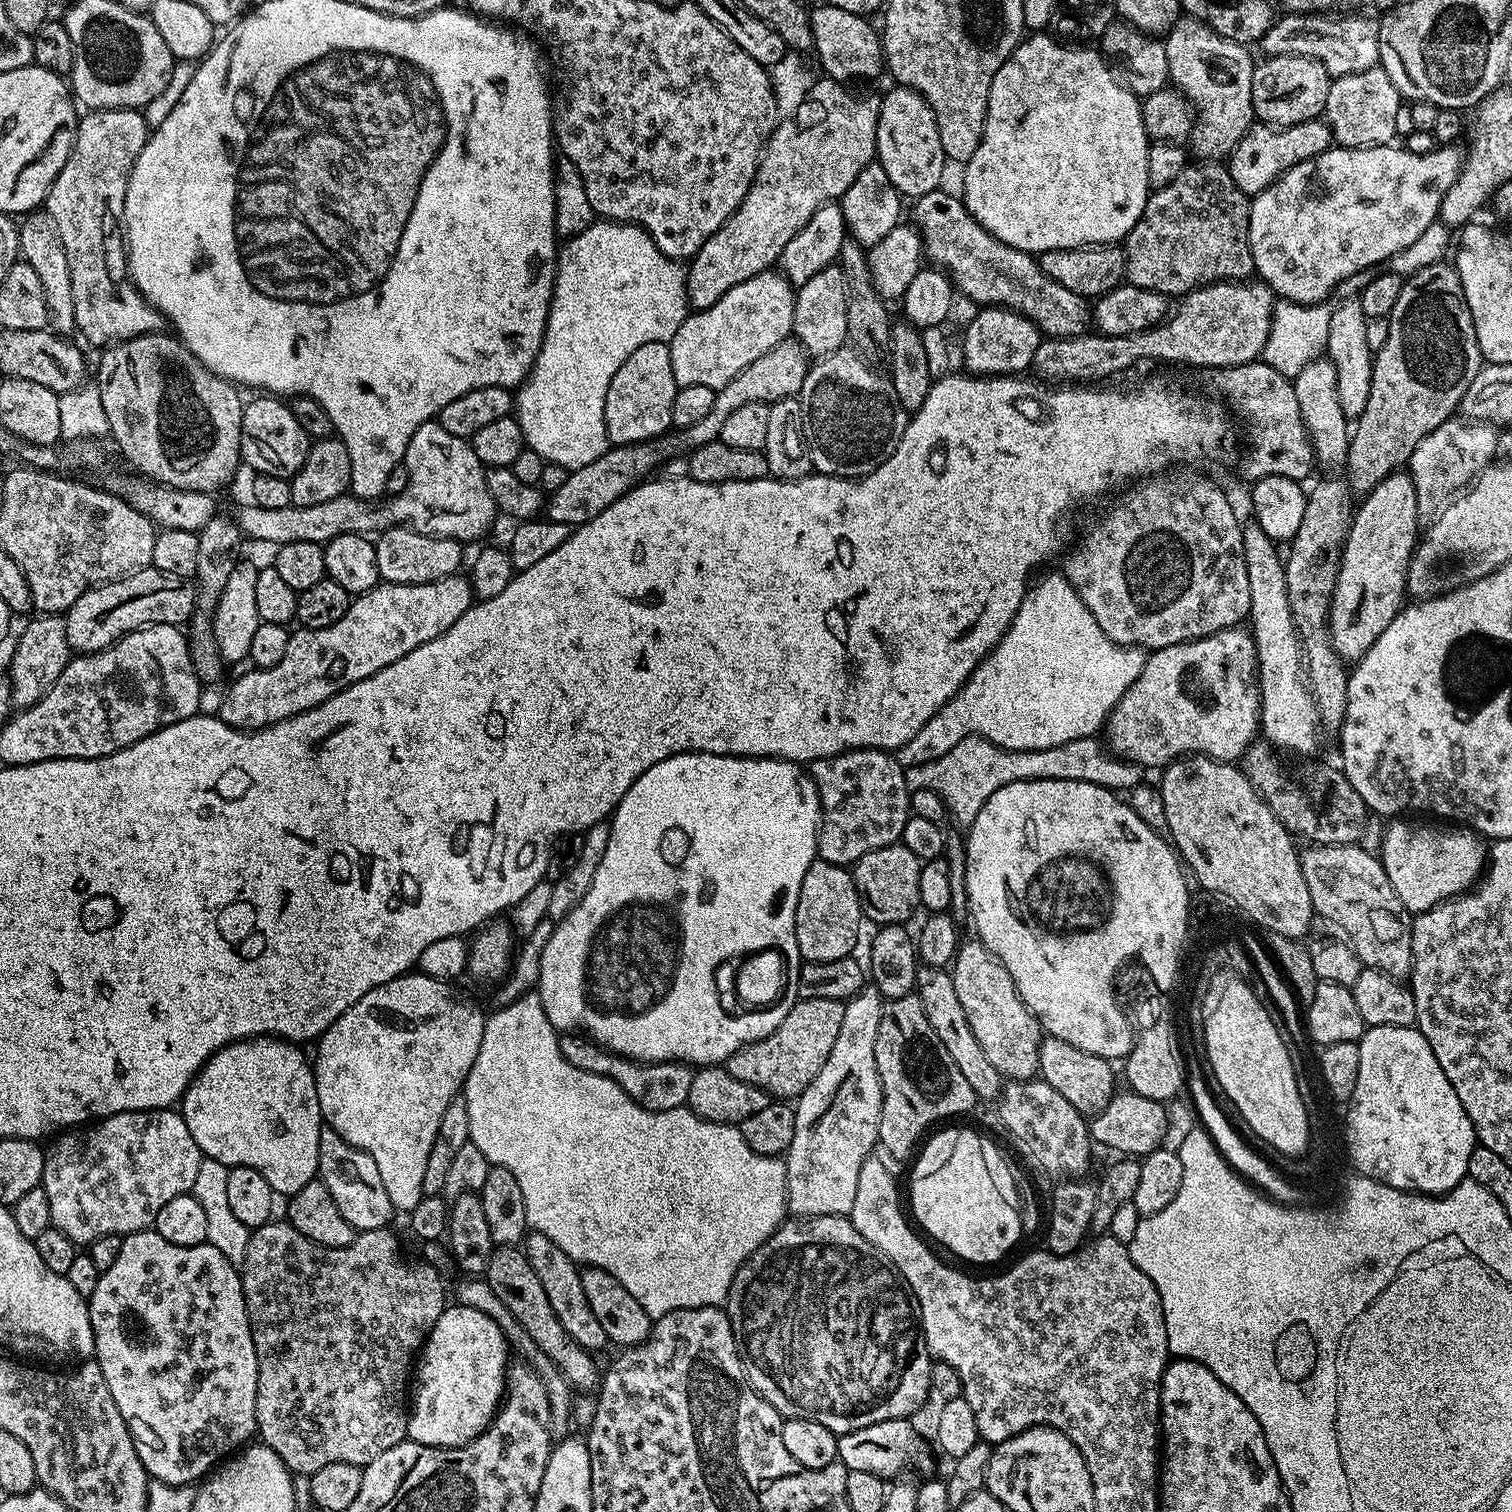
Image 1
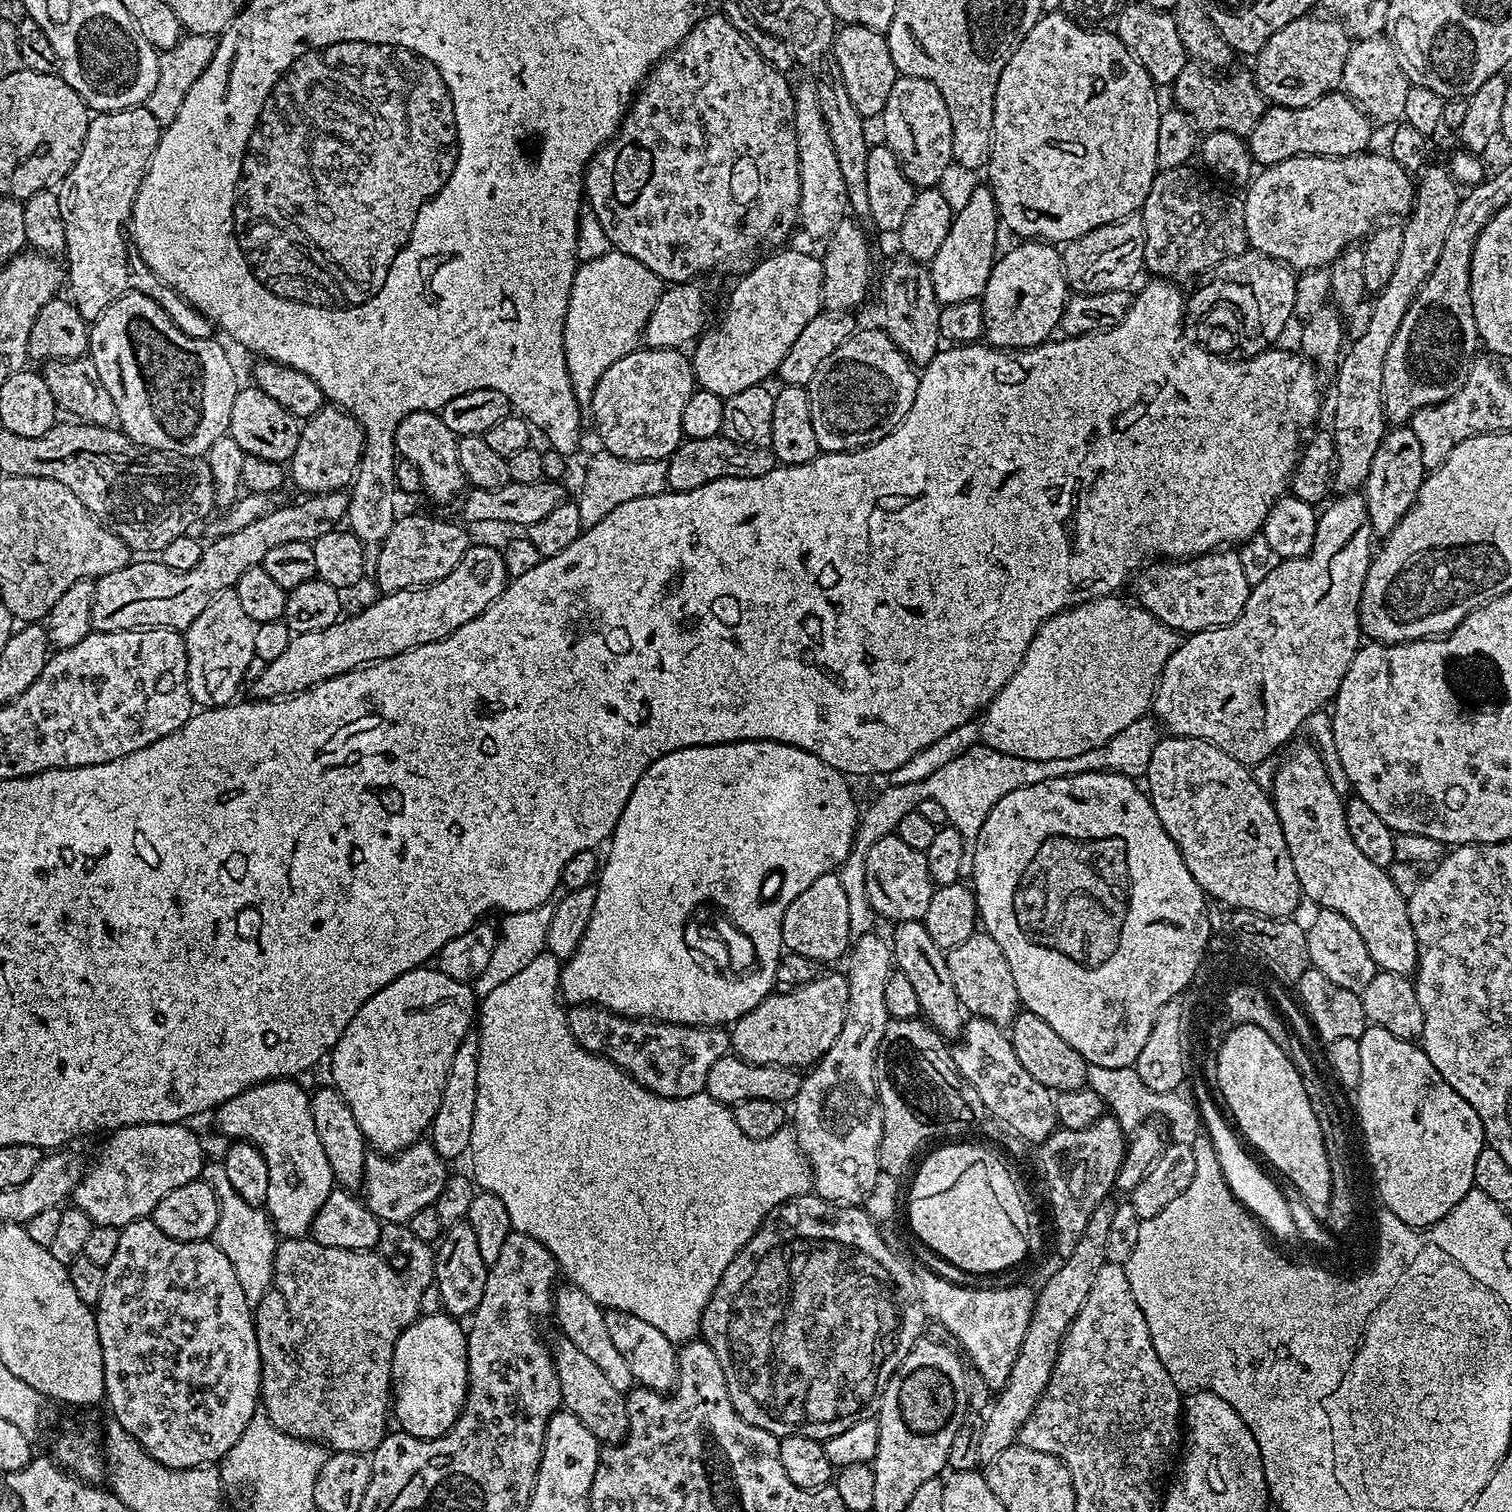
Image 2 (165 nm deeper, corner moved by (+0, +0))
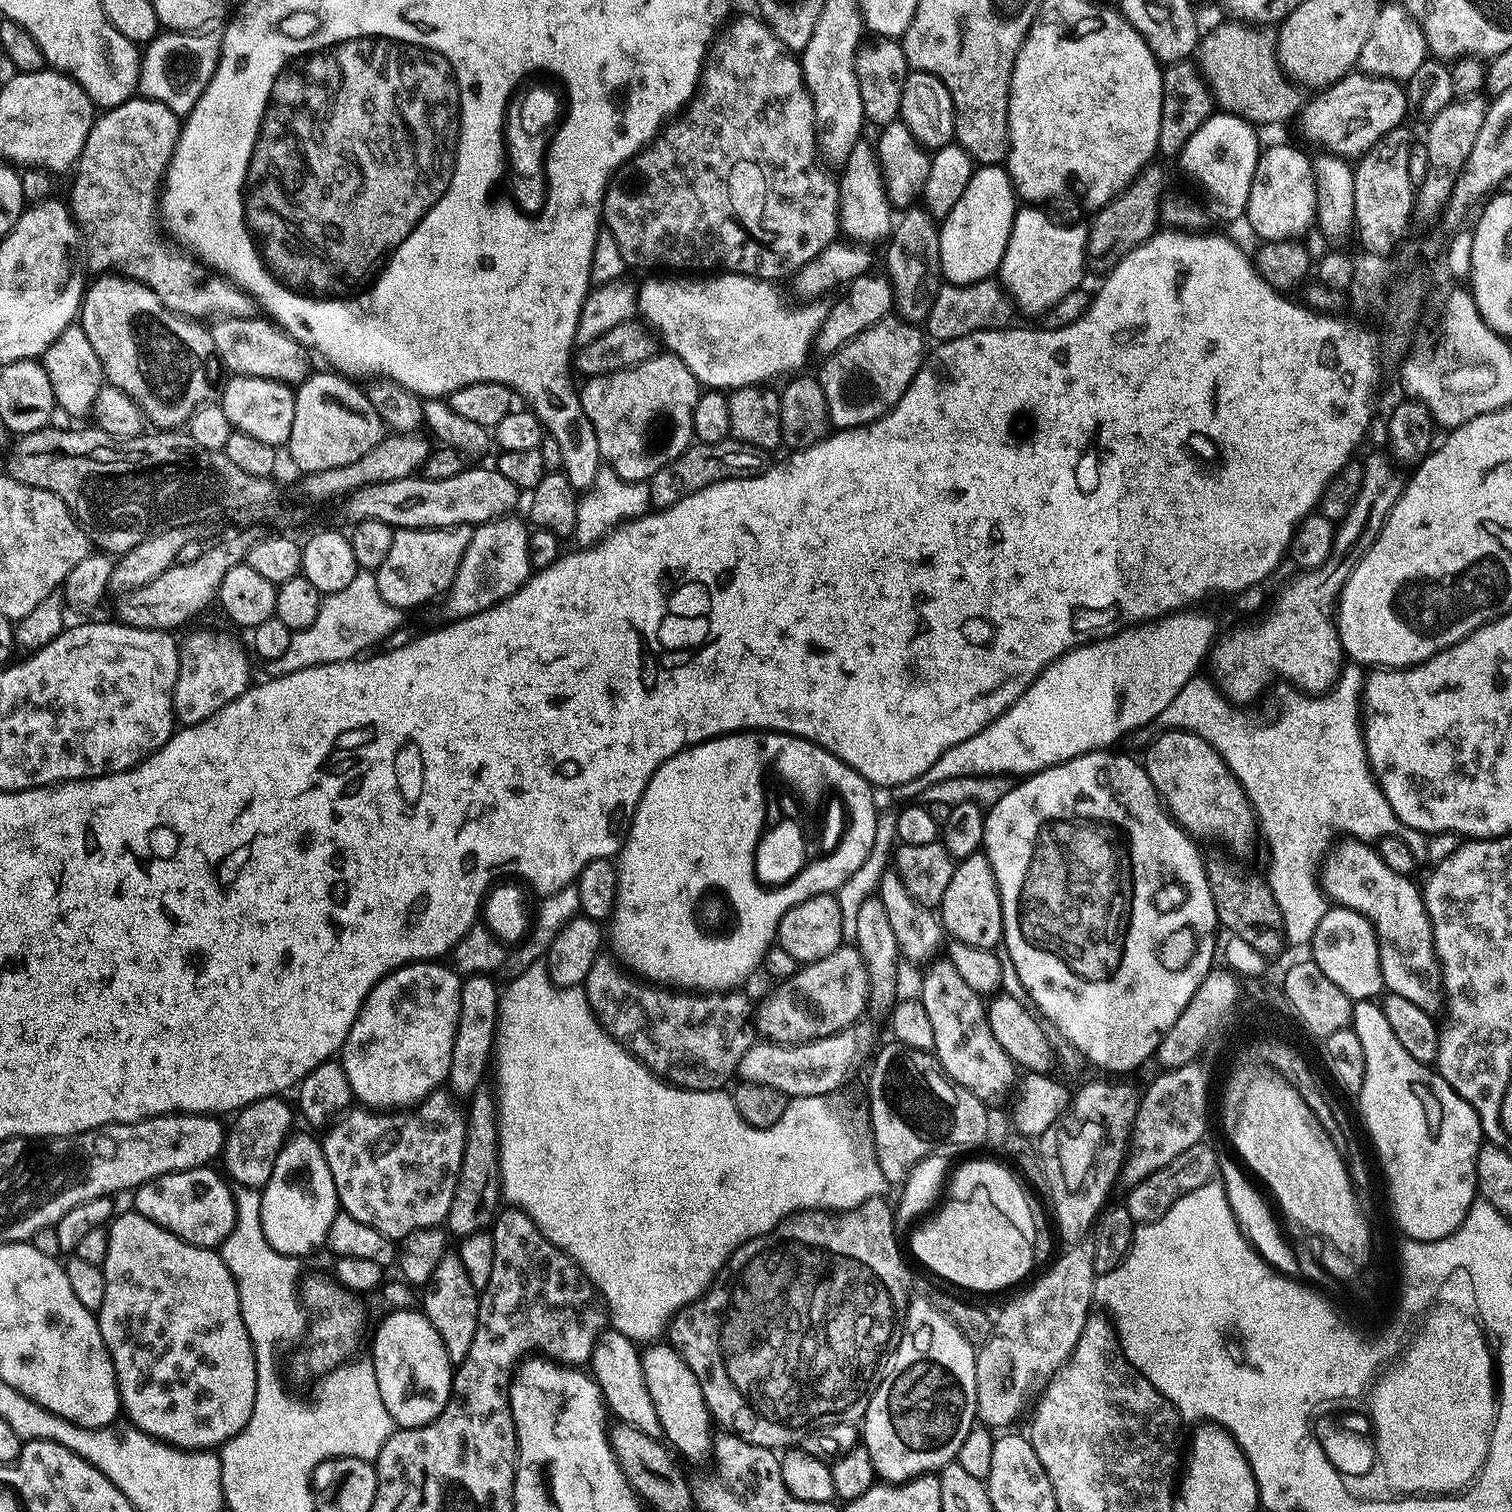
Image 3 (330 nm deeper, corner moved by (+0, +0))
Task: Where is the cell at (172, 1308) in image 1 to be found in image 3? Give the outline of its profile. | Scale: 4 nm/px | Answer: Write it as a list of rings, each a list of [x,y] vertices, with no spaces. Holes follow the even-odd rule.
[[[135,1210],[119,1216],[108,1228],[110,1250],[102,1266],[106,1298],[102,1298],[98,1319],[112,1356],[123,1411],[155,1440],[185,1450],[219,1449],[250,1422],[256,1393],[256,1359],[246,1322],[242,1322],[234,1278],[219,1251],[187,1244]]]

